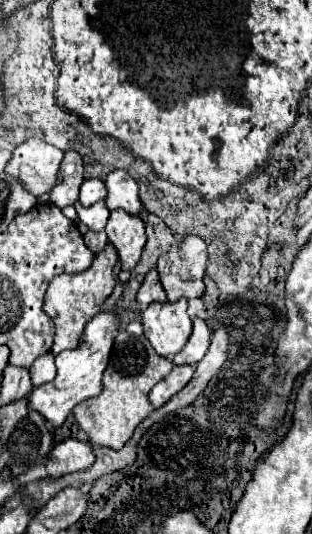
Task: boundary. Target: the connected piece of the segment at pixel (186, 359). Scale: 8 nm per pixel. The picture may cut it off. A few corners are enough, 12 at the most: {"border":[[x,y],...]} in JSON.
{"border":[[194,319],[186,347],[174,355],[174,365],[196,365],[208,351],[212,331]]}

